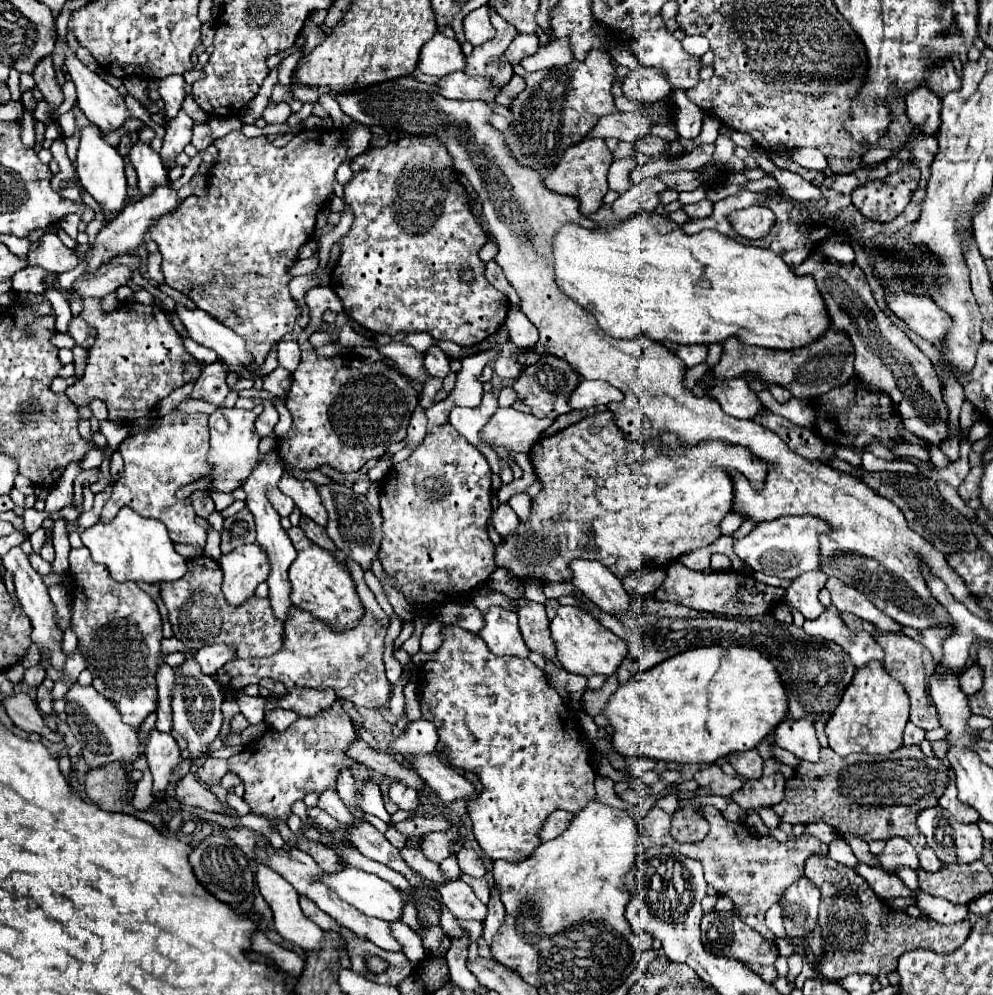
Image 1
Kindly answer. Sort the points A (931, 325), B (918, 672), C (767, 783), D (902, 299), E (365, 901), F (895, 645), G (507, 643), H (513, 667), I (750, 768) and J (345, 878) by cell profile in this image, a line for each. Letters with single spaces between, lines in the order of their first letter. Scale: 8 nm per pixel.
A D
B F
C
E J
G
H
I

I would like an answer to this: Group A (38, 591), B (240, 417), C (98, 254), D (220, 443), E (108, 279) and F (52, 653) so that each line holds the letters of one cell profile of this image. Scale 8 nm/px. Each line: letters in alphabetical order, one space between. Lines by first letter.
A F
B D
C
E

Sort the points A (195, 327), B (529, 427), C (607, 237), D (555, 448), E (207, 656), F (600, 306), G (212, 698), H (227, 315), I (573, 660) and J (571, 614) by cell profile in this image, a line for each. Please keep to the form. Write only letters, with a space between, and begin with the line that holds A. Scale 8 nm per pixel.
A
B
C F
D
E
G
H
I J

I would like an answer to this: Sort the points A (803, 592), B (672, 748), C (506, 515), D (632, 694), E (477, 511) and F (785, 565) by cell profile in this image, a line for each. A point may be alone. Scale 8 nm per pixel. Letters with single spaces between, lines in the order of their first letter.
A
B D
C
E
F

